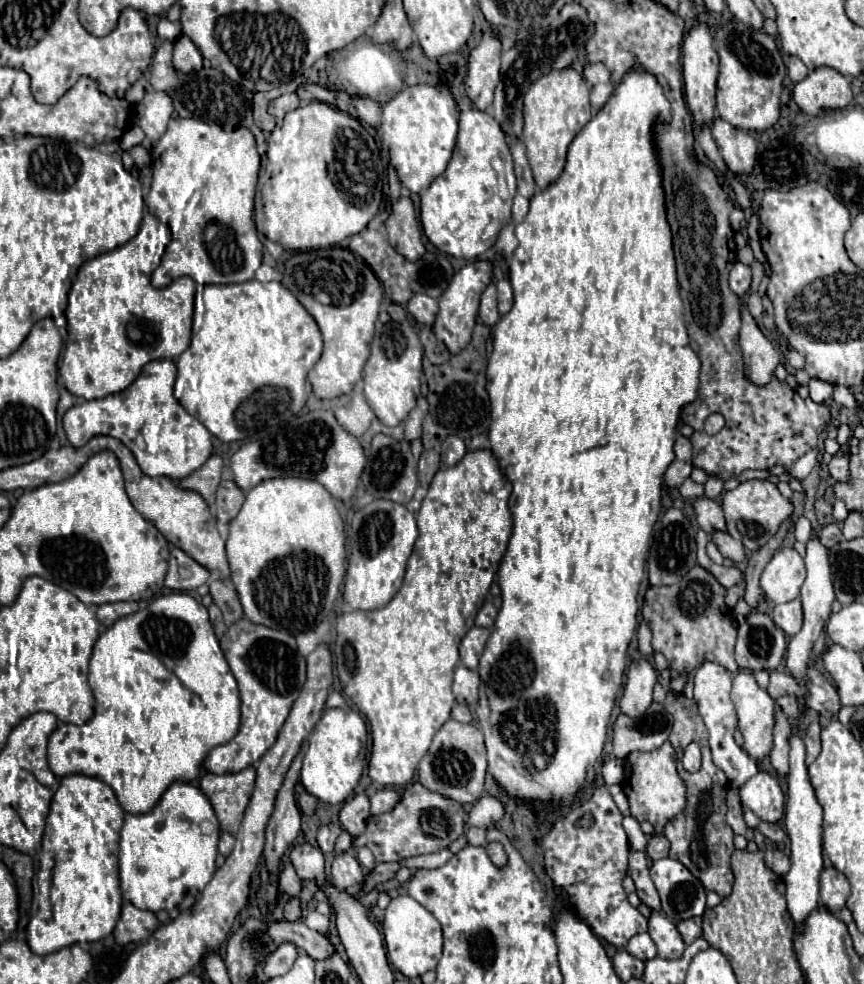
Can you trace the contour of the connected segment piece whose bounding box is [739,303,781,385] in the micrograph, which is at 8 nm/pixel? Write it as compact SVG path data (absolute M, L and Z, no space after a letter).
M745 303L741 305L741 319L743 319L743 325L739 331L739 345L743 349L745 375L755 385L767 385L775 373L775 367L781 361L779 351L759 329L757 321L749 315Z

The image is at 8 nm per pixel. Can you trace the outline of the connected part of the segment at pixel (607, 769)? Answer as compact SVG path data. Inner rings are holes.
M617 757L607 759L607 761L603 763L601 773L603 773L603 779L605 779L605 783L607 783L607 785L621 783L621 779L623 779L623 761L621 761L621 759L617 759Z

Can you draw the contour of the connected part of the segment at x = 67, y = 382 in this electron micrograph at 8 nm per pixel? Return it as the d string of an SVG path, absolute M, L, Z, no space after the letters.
M145 215L139 233L125 245L103 253L79 267L77 279L69 291L69 305L65 309L67 333L62 361L58 367L58 384L81 399L101 399L111 393L127 389L141 367L153 359L175 359L191 343L195 281L179 277L171 285L157 289L151 285L151 273L159 266L163 251L171 241L171 231L153 215Z

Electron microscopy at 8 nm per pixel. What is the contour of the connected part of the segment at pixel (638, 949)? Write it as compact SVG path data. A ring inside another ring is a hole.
M639 933L639 935L631 937L625 949L627 949L627 953L631 953L633 957L637 957L637 959L641 959L641 961L653 959L653 957L657 955L657 947L655 947L655 943L651 941L649 933Z

